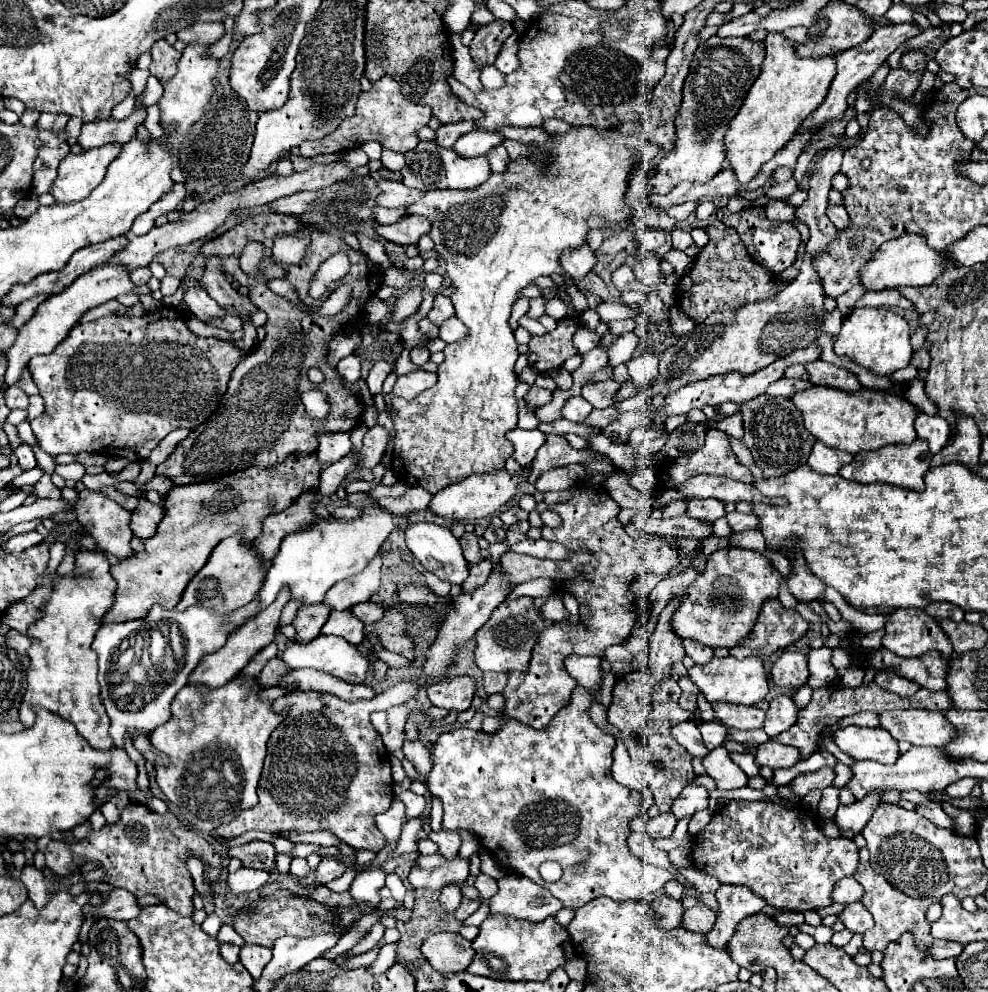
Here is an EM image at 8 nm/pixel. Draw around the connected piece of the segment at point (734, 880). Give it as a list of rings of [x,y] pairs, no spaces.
[[[733,800],[719,808],[711,822],[693,836],[693,866],[715,876],[721,884],[745,884],[769,906],[785,912],[807,912],[833,904],[831,890],[835,882],[853,876],[859,864],[859,850],[849,838],[827,838],[821,820],[803,806],[787,808],[777,802]]]

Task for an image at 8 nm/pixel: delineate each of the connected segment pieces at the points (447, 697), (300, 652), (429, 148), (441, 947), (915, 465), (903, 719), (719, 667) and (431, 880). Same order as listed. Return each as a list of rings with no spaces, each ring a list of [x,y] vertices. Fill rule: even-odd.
[[[453,676],[453,680],[443,678],[427,688],[427,698],[433,706],[445,710],[469,710],[475,696],[477,680],[473,676]]]
[[[319,634],[309,644],[293,644],[285,650],[283,660],[291,668],[317,668],[347,680],[349,684],[363,684],[369,660],[357,646],[341,640],[341,636]]]
[[[421,140],[415,150],[409,150],[405,154],[405,160],[407,160],[405,168],[401,170],[403,184],[409,188],[423,190],[423,192],[441,190],[441,188],[469,190],[469,188],[477,188],[491,176],[491,168],[485,156],[463,158],[453,148],[441,148],[435,140]]]
[[[433,934],[421,946],[429,964],[441,974],[455,974],[467,970],[473,962],[473,948],[471,942],[465,940],[461,934]]]
[[[917,438],[911,444],[893,444],[893,446],[883,446],[879,450],[857,452],[853,462],[839,470],[839,476],[843,476],[845,480],[861,482],[861,484],[887,482],[887,484],[895,484],[895,486],[901,486],[901,488],[909,488],[909,490],[919,490],[921,492],[923,476],[929,470],[931,458],[933,458],[933,454],[929,452],[929,446],[925,444],[925,440]]]
[[[893,710],[879,716],[881,728],[885,728],[895,740],[907,740],[915,746],[945,746],[957,736],[957,728],[945,718],[943,712],[931,712],[931,710]]]
[[[733,656],[713,658],[709,664],[693,666],[689,670],[689,678],[699,686],[699,690],[705,694],[705,698],[709,702],[725,700],[725,702],[733,702],[733,704],[753,706],[753,704],[761,702],[769,692],[767,672],[765,672],[761,658],[743,658],[743,660],[737,660]]]
[[[441,854],[421,856],[419,868],[409,872],[409,884],[413,888],[431,888],[439,890],[448,883],[465,882],[470,874],[469,861],[457,856],[447,860]]]

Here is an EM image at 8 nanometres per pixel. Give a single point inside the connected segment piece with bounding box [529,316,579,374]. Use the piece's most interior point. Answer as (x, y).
(553, 348)

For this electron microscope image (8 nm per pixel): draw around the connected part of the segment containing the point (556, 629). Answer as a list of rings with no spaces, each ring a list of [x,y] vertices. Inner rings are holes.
[[[591,484],[585,486],[577,486],[573,488],[573,496],[567,502],[559,502],[553,504],[551,510],[555,510],[561,518],[563,524],[561,528],[543,528],[543,538],[549,542],[559,542],[567,548],[569,558],[567,560],[539,560],[539,558],[527,558],[515,552],[505,552],[501,556],[501,570],[507,576],[507,582],[511,586],[519,586],[523,582],[529,582],[533,578],[549,578],[551,582],[555,582],[557,588],[569,592],[571,596],[577,598],[579,604],[585,604],[589,608],[589,620],[579,620],[575,624],[571,624],[569,620],[563,622],[553,622],[549,624],[537,638],[537,644],[533,648],[533,658],[529,664],[527,674],[509,674],[509,682],[503,690],[503,698],[505,698],[505,708],[503,714],[529,726],[535,730],[547,730],[551,720],[557,716],[557,712],[565,706],[569,706],[571,702],[571,694],[577,688],[577,682],[567,674],[563,660],[571,654],[591,654],[591,656],[603,656],[605,648],[613,646],[613,644],[623,644],[635,626],[635,620],[639,616],[639,600],[645,602],[645,596],[637,596],[631,592],[631,584],[633,578],[645,578],[649,574],[657,574],[657,576],[667,576],[671,574],[671,570],[675,570],[681,564],[681,558],[677,554],[677,548],[673,548],[669,542],[663,542],[659,546],[659,538],[631,538],[625,534],[621,522],[617,520],[617,504],[611,500],[611,496],[603,490],[603,488],[595,488]]]

